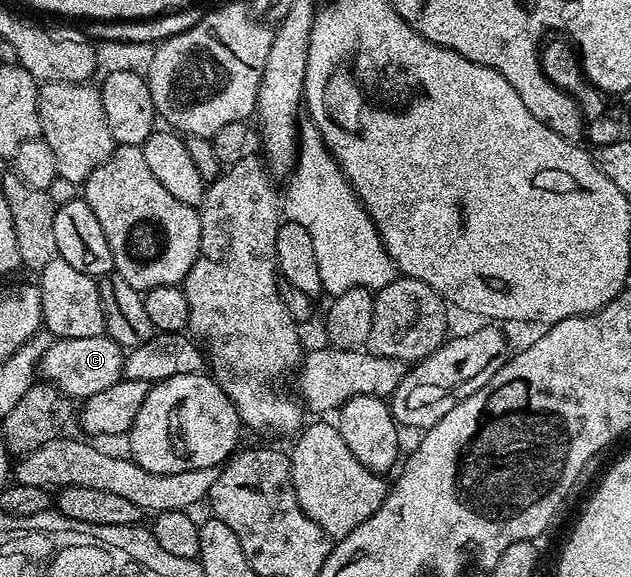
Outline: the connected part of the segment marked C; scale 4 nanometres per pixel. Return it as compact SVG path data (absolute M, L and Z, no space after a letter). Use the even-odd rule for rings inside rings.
M106 334L95 338L54 339L47 354L43 354L39 376L70 398L84 398L107 390L107 386L115 386L115 382L122 380L124 370L125 352Z

